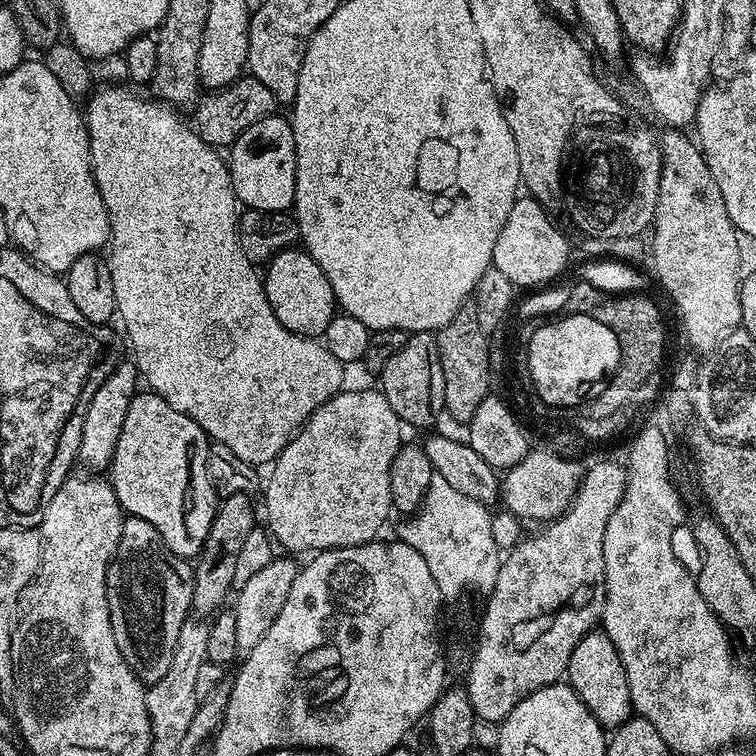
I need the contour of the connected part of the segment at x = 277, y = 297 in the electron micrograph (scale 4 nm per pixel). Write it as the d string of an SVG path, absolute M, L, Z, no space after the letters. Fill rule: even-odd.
M293 246L272 257L265 268L268 269L263 269L262 279L266 302L270 302L270 310L274 310L278 322L299 336L323 337L326 326L330 326L332 317L337 315L338 305L330 278L322 274L322 266L318 266L303 247Z

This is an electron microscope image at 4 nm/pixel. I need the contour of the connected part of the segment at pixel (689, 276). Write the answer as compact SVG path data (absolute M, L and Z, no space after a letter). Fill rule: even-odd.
M668 130L665 136L659 137L660 157L662 158L662 182L658 186L658 206L656 207L656 218L652 236L652 264L656 267L656 276L660 279L662 287L668 291L676 312L680 315L679 327L682 329L683 339L689 349L697 348L700 354L707 354L715 348L718 341L726 334L730 334L736 328L741 327L742 309L739 305L739 290L742 279L742 265L738 254L737 239L735 237L736 227L730 222L730 214L726 214L726 202L722 199L722 190L718 190L718 182L714 182L714 174L710 174L710 166L706 162L704 153L700 151L700 145L684 130Z

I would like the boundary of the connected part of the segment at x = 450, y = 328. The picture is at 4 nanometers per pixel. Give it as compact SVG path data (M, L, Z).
M470 298L458 310L458 314L454 314L454 318L450 318L450 322L446 322L446 326L440 329L436 336L436 345L438 346L438 354L442 362L442 382L444 383L444 411L454 414L454 418L458 418L458 422L468 422L474 418L474 410L478 410L478 406L482 406L482 402L490 395L489 372L491 364L488 361L490 342L489 337L482 330L482 326L478 326L478 310L476 308L475 299Z

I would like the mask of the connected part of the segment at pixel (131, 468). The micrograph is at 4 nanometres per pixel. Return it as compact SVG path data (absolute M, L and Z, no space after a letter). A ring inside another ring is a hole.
M140 390L130 402L130 410L126 410L126 422L122 422L122 434L118 434L118 446L110 465L110 483L120 507L127 515L150 522L162 534L162 542L166 542L168 549L185 558L199 557L217 512L216 487L208 469L209 443L208 435L194 418L182 414L182 410L174 410L156 392Z

